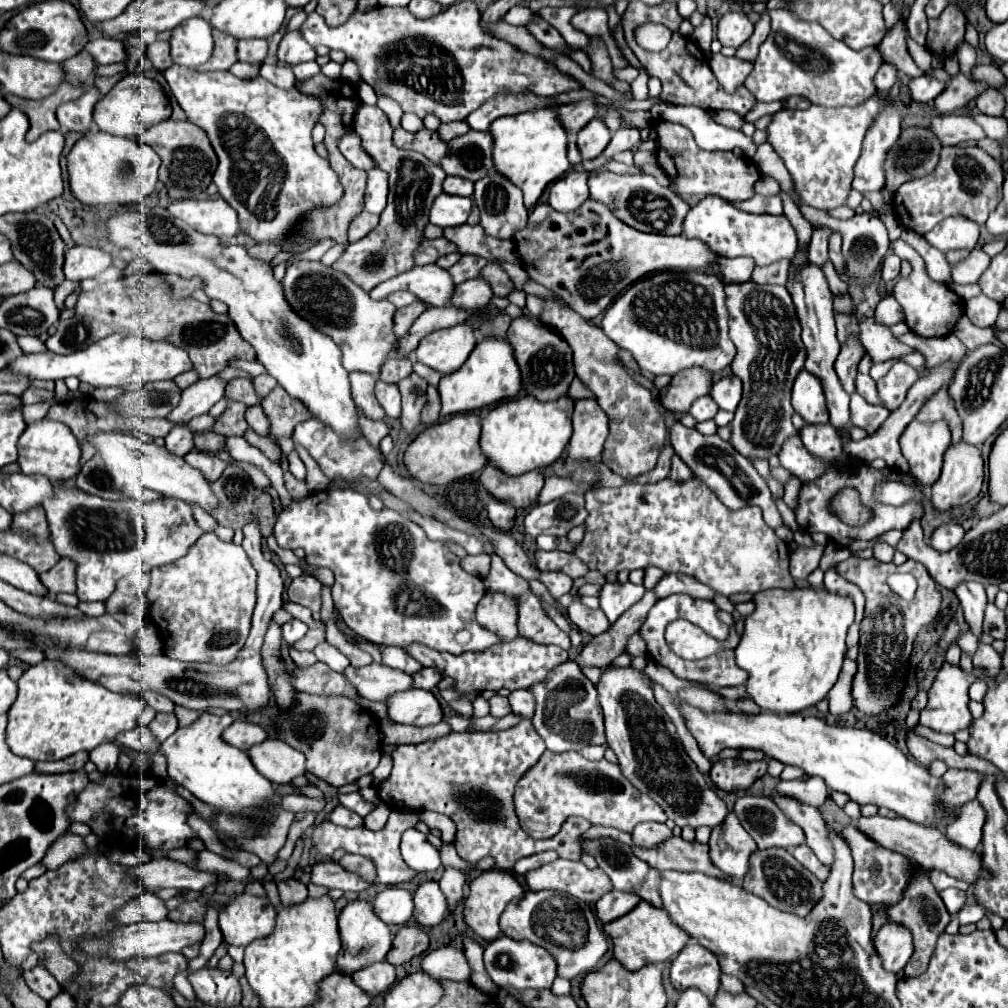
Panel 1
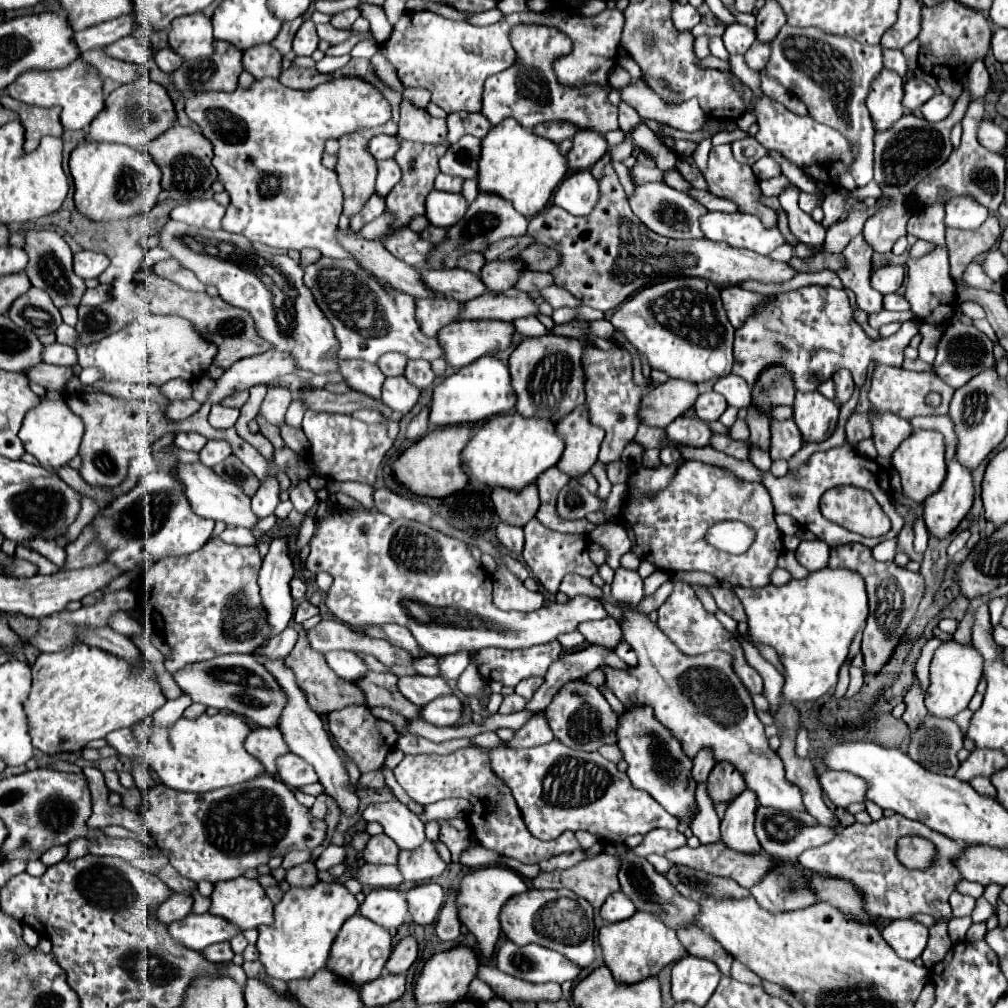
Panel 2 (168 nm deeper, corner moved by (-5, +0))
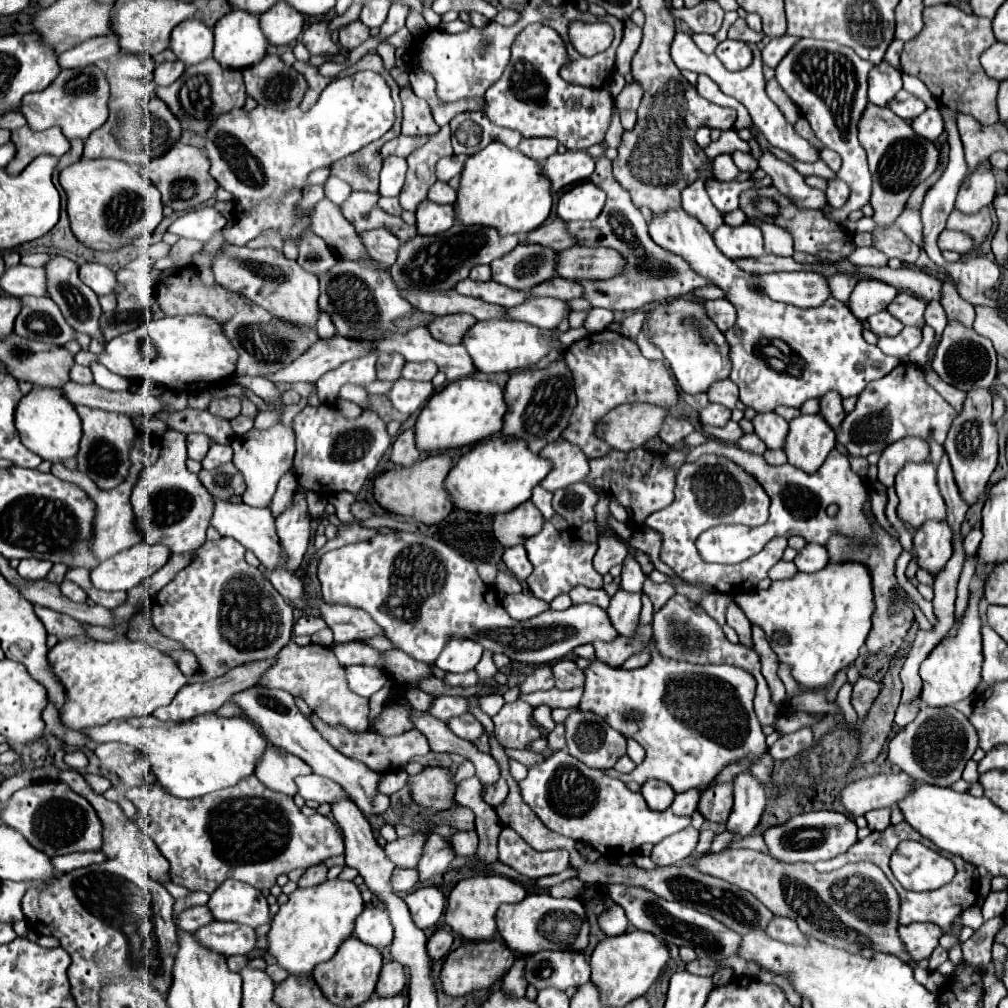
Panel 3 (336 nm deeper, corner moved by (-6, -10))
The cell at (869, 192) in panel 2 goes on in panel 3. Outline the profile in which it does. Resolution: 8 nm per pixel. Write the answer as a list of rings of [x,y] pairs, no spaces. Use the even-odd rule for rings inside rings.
[[[830,178],[826,180],[828,182],[828,188],[826,188],[826,198],[828,198],[828,204],[832,208],[842,208],[850,196],[850,188],[846,182],[842,182],[840,178]]]

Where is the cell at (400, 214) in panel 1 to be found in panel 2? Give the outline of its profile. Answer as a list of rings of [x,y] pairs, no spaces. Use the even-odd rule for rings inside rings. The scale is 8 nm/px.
[[[401,140],[401,146],[399,146],[399,150],[395,154],[395,162],[401,166],[403,178],[391,190],[391,194],[385,198],[387,212],[393,214],[393,222],[391,222],[391,226],[389,226],[389,230],[385,234],[393,234],[393,232],[397,232],[401,228],[407,228],[415,216],[425,216],[425,198],[435,188],[433,182],[435,182],[435,178],[439,174],[439,164],[437,162],[439,162],[439,156],[443,156],[445,150],[447,150],[447,146],[433,146],[433,144]]]

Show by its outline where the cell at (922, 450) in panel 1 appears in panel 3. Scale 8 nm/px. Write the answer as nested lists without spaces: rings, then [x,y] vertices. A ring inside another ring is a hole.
[[[930,462],[906,464],[896,476],[900,498],[898,516],[914,530],[926,520],[946,520],[946,504],[936,484],[936,468]]]

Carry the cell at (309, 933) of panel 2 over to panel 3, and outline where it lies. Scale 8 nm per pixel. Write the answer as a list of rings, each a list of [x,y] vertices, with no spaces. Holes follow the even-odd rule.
[[[326,880],[314,888],[296,888],[270,922],[268,952],[288,974],[312,974],[314,966],[330,960],[352,934],[354,918],[364,910],[364,900],[354,882]]]

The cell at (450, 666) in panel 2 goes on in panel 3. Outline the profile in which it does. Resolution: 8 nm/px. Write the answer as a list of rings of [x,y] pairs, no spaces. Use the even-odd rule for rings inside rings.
[[[452,640],[436,660],[436,666],[446,672],[468,672],[482,656],[482,646],[474,640]]]

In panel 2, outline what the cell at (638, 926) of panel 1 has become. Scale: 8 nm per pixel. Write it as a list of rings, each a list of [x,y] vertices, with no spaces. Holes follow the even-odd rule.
[[[635,912],[631,918],[623,922],[605,924],[599,930],[599,944],[603,950],[605,966],[623,984],[635,984],[649,976],[655,976],[663,966],[677,962],[687,954],[675,930],[665,926],[655,914],[649,914],[649,912]]]

